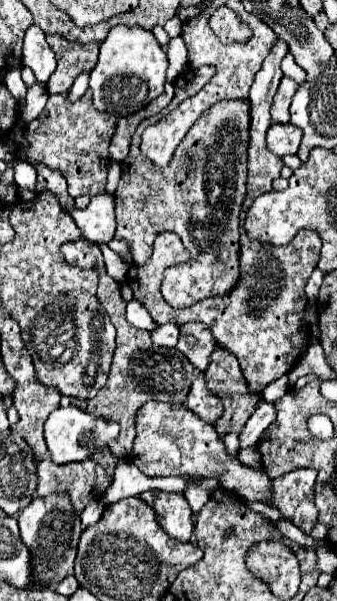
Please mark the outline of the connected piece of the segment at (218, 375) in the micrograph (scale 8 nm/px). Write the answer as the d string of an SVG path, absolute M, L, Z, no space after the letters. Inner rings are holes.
M218 346L218 348L212 352L212 358L210 358L210 364L208 364L206 372L204 372L204 378L206 378L208 390L210 390L214 396L222 398L222 402L224 402L224 414L222 414L222 418L214 424L216 430L218 430L218 436L224 436L224 434L228 434L228 432L238 434L238 430L242 430L242 426L244 426L244 424L248 422L248 418L252 416L254 404L258 402L258 394L246 392L244 378L242 378L240 364L238 364L236 356L234 356L232 352L228 352L226 348L220 348L220 346Z

